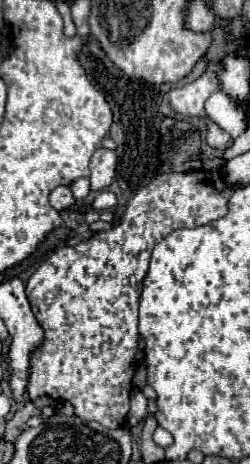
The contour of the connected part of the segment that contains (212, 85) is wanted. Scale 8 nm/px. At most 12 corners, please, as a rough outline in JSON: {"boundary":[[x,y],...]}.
{"boundary":[[216,72],[168,92],[172,108],[182,116],[204,116],[204,102],[220,90]]}

